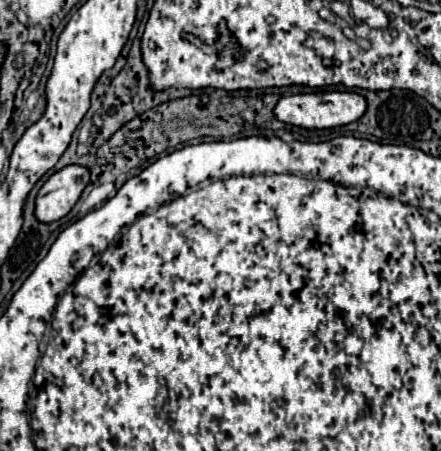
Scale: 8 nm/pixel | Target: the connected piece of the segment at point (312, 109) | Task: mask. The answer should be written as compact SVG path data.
M308 92L308 94L294 94L284 96L276 108L274 114L278 120L302 128L334 128L342 124L350 124L358 120L366 112L366 98L358 92Z

